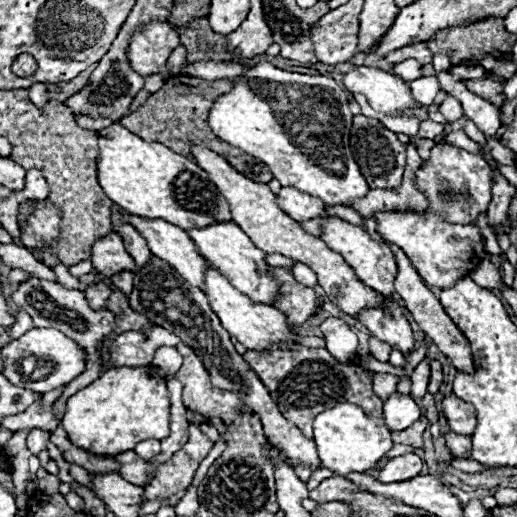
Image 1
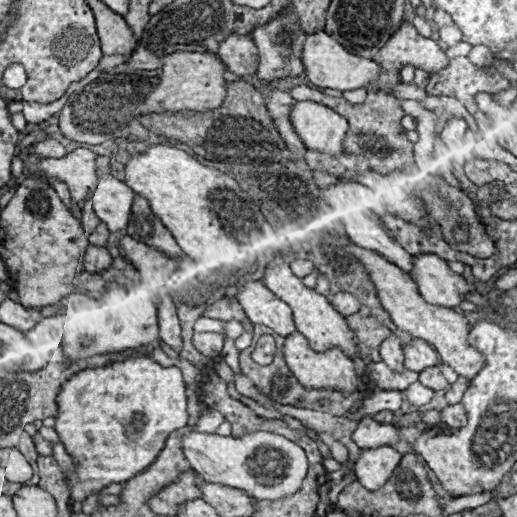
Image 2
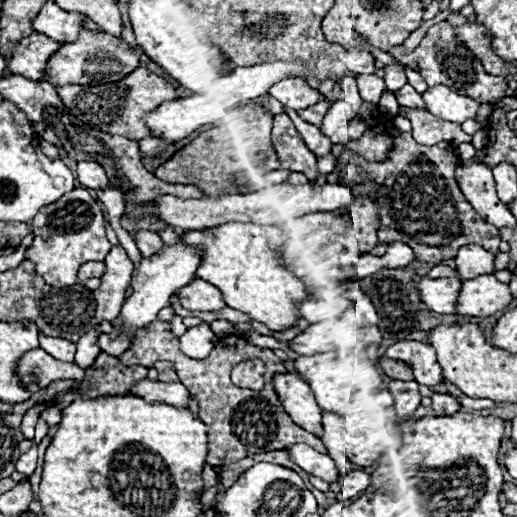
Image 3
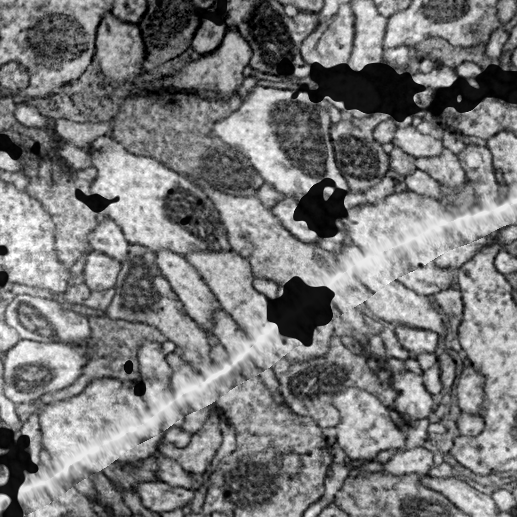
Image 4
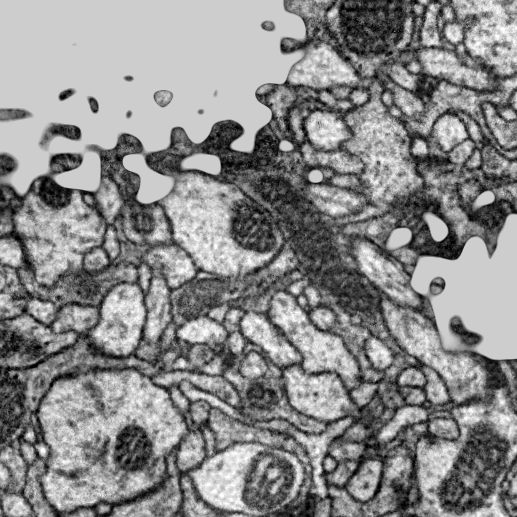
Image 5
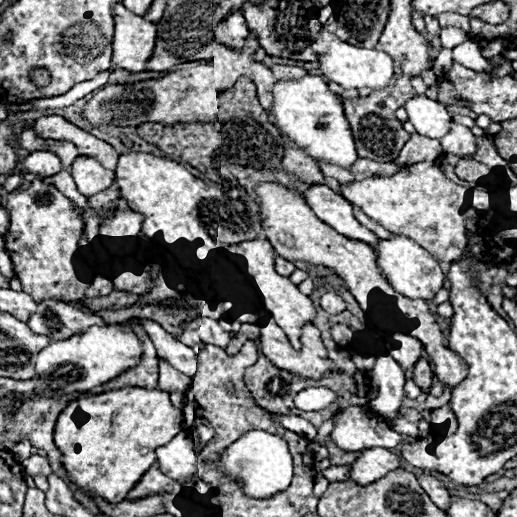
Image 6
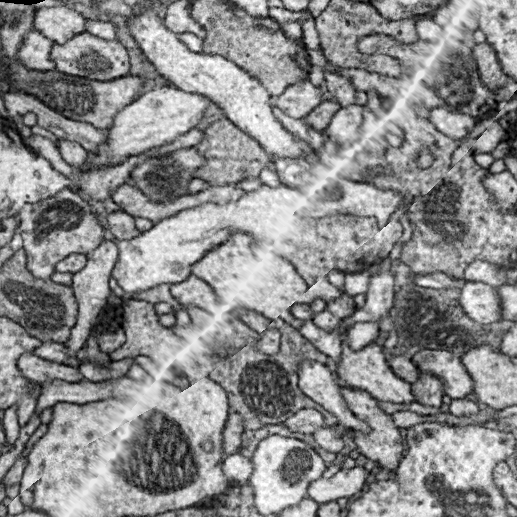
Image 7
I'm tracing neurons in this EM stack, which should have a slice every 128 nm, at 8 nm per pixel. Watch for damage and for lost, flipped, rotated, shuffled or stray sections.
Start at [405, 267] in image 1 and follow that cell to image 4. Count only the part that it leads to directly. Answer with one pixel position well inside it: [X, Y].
[449, 300]

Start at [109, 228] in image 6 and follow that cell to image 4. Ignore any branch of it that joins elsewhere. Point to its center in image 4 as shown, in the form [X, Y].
[109, 238]

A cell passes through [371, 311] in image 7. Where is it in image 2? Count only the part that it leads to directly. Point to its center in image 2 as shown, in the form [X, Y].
[392, 353]

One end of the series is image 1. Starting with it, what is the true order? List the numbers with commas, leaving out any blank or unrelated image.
1, 4, 6, 2, 5, 3, 7

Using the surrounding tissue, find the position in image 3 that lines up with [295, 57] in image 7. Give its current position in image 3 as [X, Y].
[305, 47]

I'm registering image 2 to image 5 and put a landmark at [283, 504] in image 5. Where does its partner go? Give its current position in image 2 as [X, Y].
[295, 490]

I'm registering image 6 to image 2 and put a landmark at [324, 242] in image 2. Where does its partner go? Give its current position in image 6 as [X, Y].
[313, 245]

